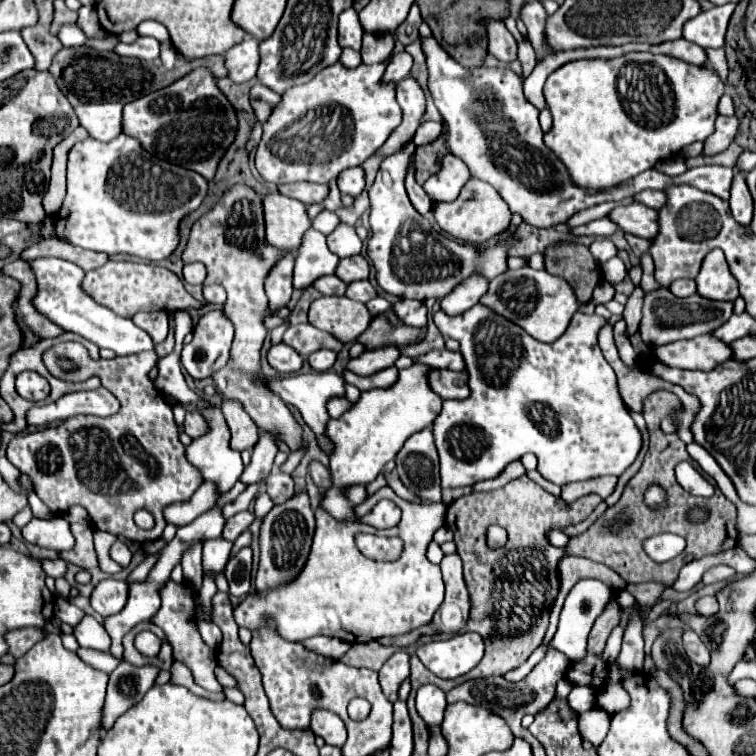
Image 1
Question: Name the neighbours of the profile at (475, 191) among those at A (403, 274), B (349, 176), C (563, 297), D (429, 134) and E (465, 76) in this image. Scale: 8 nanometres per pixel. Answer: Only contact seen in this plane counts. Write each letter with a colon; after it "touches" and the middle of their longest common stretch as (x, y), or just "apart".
A: touches (454, 238)
B: apart
C: apart
D: apart
E: touches (495, 190)

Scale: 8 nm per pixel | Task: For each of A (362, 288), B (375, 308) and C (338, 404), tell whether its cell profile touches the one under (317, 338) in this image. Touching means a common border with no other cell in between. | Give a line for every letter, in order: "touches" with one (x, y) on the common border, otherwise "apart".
A: apart
B: apart
C: apart

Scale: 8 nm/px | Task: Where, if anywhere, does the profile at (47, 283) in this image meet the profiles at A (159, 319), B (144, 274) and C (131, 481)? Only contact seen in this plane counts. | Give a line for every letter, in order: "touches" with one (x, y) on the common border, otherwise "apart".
A: touches (144, 330)
B: touches (100, 303)
C: touches (134, 353)

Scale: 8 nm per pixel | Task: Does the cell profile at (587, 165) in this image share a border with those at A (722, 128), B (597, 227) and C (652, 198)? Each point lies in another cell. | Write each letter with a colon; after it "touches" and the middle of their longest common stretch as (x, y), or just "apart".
A: touches (714, 130)
B: apart
C: apart

